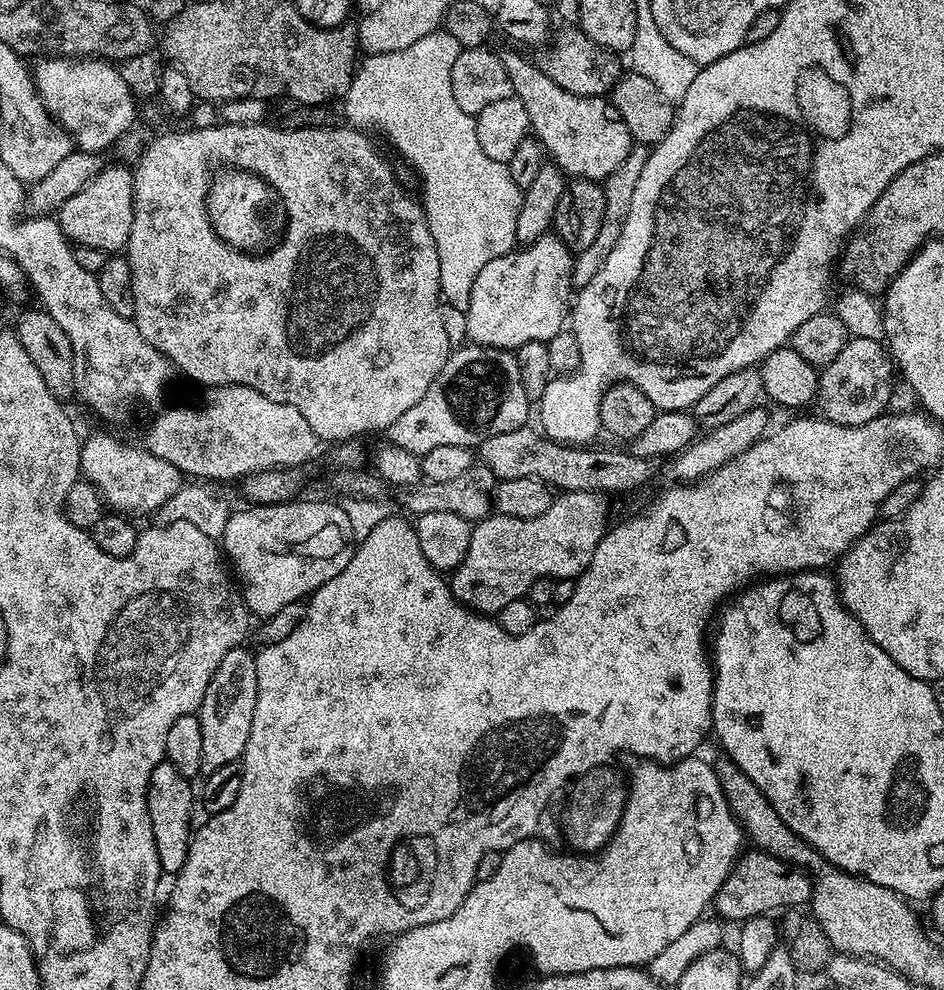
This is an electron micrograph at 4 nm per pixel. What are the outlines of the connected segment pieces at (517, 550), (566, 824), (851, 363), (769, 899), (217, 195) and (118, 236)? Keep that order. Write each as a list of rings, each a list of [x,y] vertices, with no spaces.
[[[566,492],[557,495],[546,514],[538,518],[510,518],[499,514],[489,514],[473,527],[470,538],[470,550],[456,571],[451,573],[450,587],[461,604],[481,614],[495,614],[515,600],[527,597],[534,582],[541,578],[560,579],[579,578],[590,566],[594,550],[606,531],[604,515],[608,504],[599,492]]]
[[[601,766],[583,777],[580,789],[572,796],[572,809],[560,816],[560,832],[569,849],[580,854],[595,854],[611,840],[620,827],[620,819],[628,801],[628,790],[623,779],[616,777],[612,766]]]
[[[852,336],[842,346],[842,354],[820,372],[820,391],[814,401],[815,407],[820,407],[819,415],[851,428],[860,428],[885,415],[892,400],[892,372],[894,376],[894,361],[881,341]]]
[[[748,850],[736,861],[726,882],[720,887],[714,901],[714,912],[716,908],[715,915],[725,921],[743,922],[756,916],[772,914],[775,908],[792,908],[795,904],[807,905],[812,898],[813,883],[805,869],[789,866],[769,852]]]
[[[220,171],[211,177],[208,186],[208,217],[218,238],[241,252],[259,254],[269,248],[275,248],[284,235],[284,201],[277,196],[274,188],[254,172]]]
[[[123,163],[106,166],[74,198],[60,207],[60,228],[73,245],[94,246],[109,254],[127,249],[132,225],[132,174],[133,169]]]

